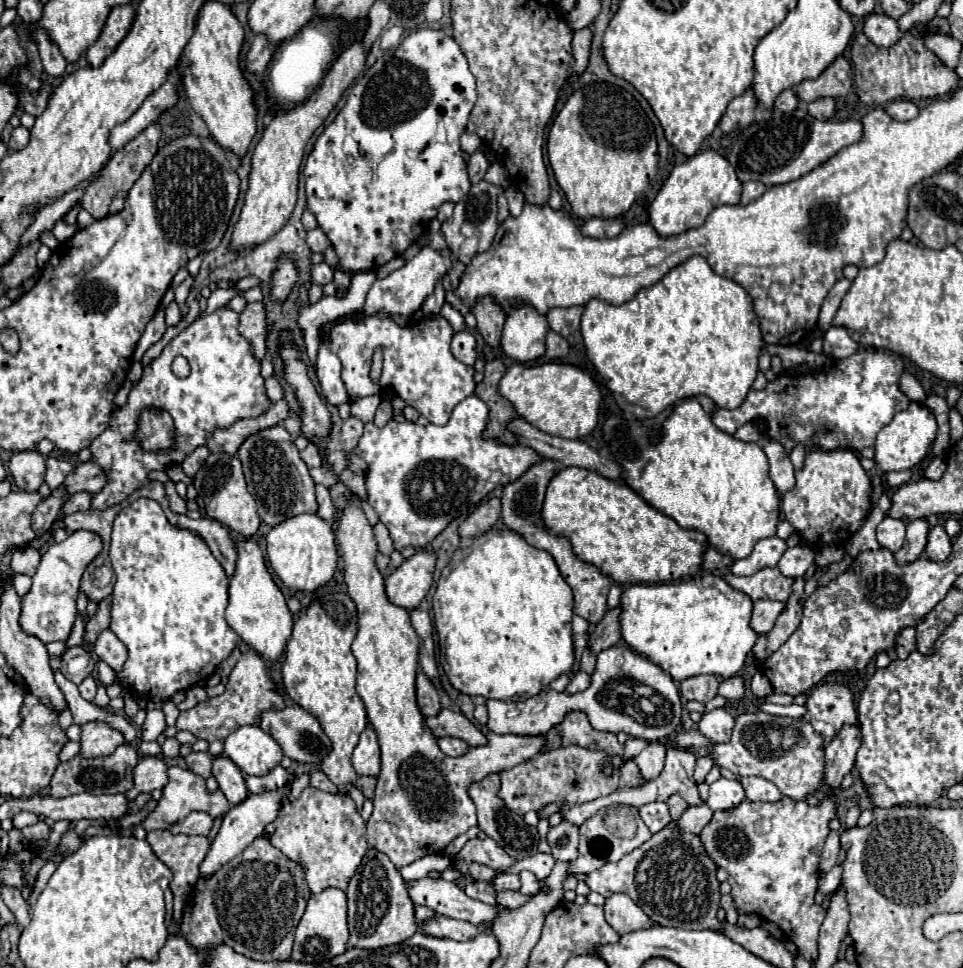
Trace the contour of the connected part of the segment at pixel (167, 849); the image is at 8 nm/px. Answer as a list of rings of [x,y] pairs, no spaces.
[[[150,831],[146,835],[146,841],[150,843],[152,851],[156,853],[156,857],[170,867],[172,871],[172,881],[170,881],[170,889],[174,893],[174,921],[182,921],[182,909],[194,889],[194,883],[198,881],[200,877],[200,863],[204,861],[208,849],[210,849],[210,843],[206,837],[190,837],[190,835],[172,835],[168,831]]]

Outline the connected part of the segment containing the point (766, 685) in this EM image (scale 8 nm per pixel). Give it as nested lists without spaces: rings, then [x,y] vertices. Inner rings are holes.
[[[760,671],[752,677],[750,689],[752,689],[752,693],[754,693],[756,697],[760,697],[760,699],[766,699],[768,695],[772,695],[772,685],[770,685],[770,681],[766,679],[766,675],[760,673]]]

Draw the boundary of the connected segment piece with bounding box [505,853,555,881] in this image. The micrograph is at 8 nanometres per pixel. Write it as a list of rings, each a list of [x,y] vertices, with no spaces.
[[[537,853],[531,857],[525,858],[507,869],[505,873],[519,874],[523,870],[533,872],[538,880],[543,881],[551,873],[555,865],[555,860],[550,854]]]

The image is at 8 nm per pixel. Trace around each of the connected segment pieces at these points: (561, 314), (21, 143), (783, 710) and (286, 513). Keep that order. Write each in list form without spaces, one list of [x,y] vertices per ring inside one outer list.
[[[554,307],[546,313],[546,317],[548,317],[550,329],[568,337],[570,333],[580,329],[582,313],[584,313],[584,307]]]
[[[22,125],[20,127],[16,127],[14,131],[12,131],[12,137],[10,137],[10,141],[8,141],[8,145],[10,145],[10,151],[20,151],[20,149],[24,149],[26,145],[28,145],[28,139],[30,137],[30,133],[28,133],[28,129],[24,129]]]
[[[762,701],[762,703],[758,703],[756,705],[760,711],[766,711],[766,713],[770,713],[770,715],[780,715],[780,717],[802,717],[808,709],[804,707],[804,705],[796,705],[796,703],[792,703],[792,705],[774,705],[774,703],[768,703],[768,701]]]
[[[274,425],[250,435],[238,449],[238,459],[242,461],[248,491],[258,501],[258,515],[266,525],[278,525],[288,517],[300,513],[316,513],[314,481],[308,475],[306,463],[300,459],[294,445],[294,437],[282,427]]]

